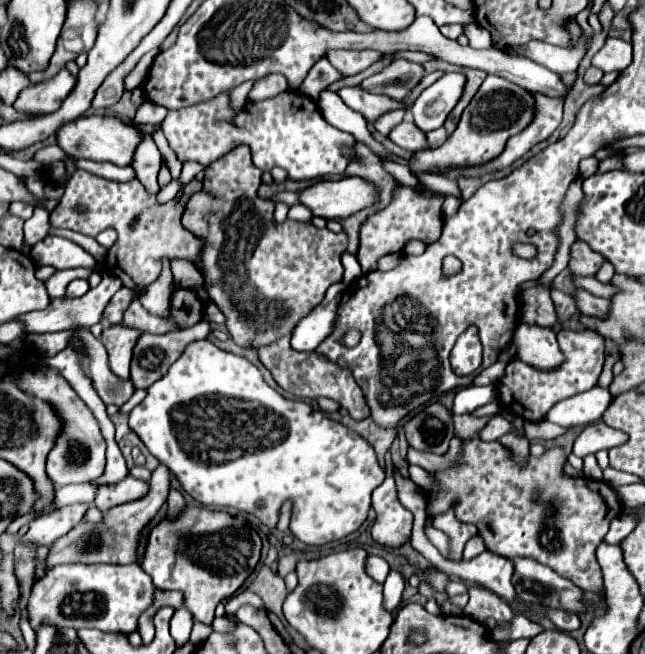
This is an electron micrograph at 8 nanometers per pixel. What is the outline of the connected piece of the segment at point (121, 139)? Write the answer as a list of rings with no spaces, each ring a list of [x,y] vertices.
[[[89,115],[65,123],[57,129],[59,147],[75,159],[91,159],[91,161],[111,161],[115,165],[131,165],[137,145],[143,141],[143,133],[129,123],[123,123],[119,117],[99,117]]]

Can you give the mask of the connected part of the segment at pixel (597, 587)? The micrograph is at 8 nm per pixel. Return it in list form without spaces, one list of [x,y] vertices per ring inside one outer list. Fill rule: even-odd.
[[[463,439],[463,449],[455,465],[449,469],[441,469],[439,473],[431,473],[431,477],[439,485],[439,493],[427,501],[425,513],[427,517],[435,517],[445,513],[453,499],[457,499],[455,517],[463,523],[473,523],[479,529],[479,535],[485,539],[489,551],[501,557],[535,557],[539,563],[549,565],[553,571],[573,581],[577,587],[589,593],[601,593],[603,589],[603,573],[589,571],[589,555],[595,553],[597,545],[603,541],[609,531],[609,523],[619,515],[621,503],[617,493],[603,481],[591,481],[583,477],[567,477],[561,473],[561,465],[565,463],[565,453],[559,447],[547,449],[543,457],[529,457],[525,467],[515,463],[515,457],[501,443],[485,443],[481,439]],[[539,489],[539,503],[533,503],[533,493]]]

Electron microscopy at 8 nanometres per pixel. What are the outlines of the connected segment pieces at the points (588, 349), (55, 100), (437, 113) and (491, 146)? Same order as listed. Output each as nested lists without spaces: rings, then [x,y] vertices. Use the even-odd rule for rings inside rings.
[[[561,329],[557,333],[557,341],[565,353],[565,363],[559,369],[555,369],[551,373],[543,373],[539,369],[531,369],[531,365],[525,365],[519,359],[513,359],[505,369],[501,383],[497,385],[501,405],[509,407],[515,415],[523,417],[525,421],[541,421],[541,419],[545,419],[545,415],[549,413],[549,409],[555,403],[569,399],[571,395],[589,391],[591,387],[597,385],[597,379],[599,379],[603,363],[605,363],[603,335],[599,335],[595,331],[565,331],[565,329]]]
[[[63,69],[53,79],[23,89],[13,107],[15,111],[25,113],[29,117],[43,117],[59,109],[59,105],[71,93],[73,87],[75,87],[75,77],[67,69]]]
[[[445,73],[431,87],[427,87],[411,105],[415,125],[425,133],[443,127],[447,115],[461,99],[465,83],[467,77],[463,73]]]
[[[487,77],[467,109],[461,115],[459,127],[449,135],[449,139],[437,147],[427,151],[417,151],[409,159],[409,171],[417,177],[419,173],[439,173],[443,175],[447,167],[477,167],[489,163],[491,159],[499,157],[505,149],[505,143],[511,135],[523,131],[531,123],[535,111],[535,103],[529,91],[521,89],[519,85],[509,83],[503,77]]]

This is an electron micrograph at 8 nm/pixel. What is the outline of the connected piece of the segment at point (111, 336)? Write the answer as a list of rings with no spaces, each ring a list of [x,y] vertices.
[[[117,323],[117,325],[105,325],[101,341],[109,353],[109,367],[115,375],[129,379],[129,363],[133,355],[133,347],[137,339],[143,335],[141,329]]]

